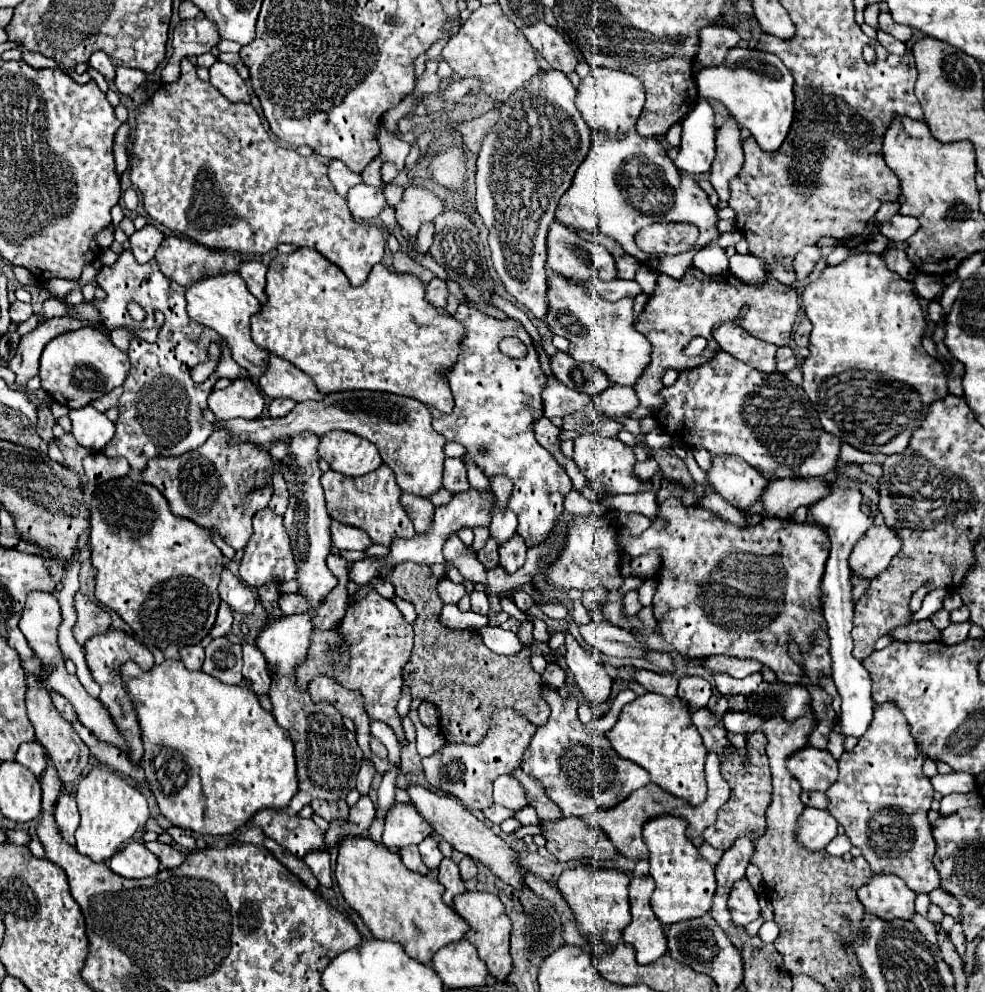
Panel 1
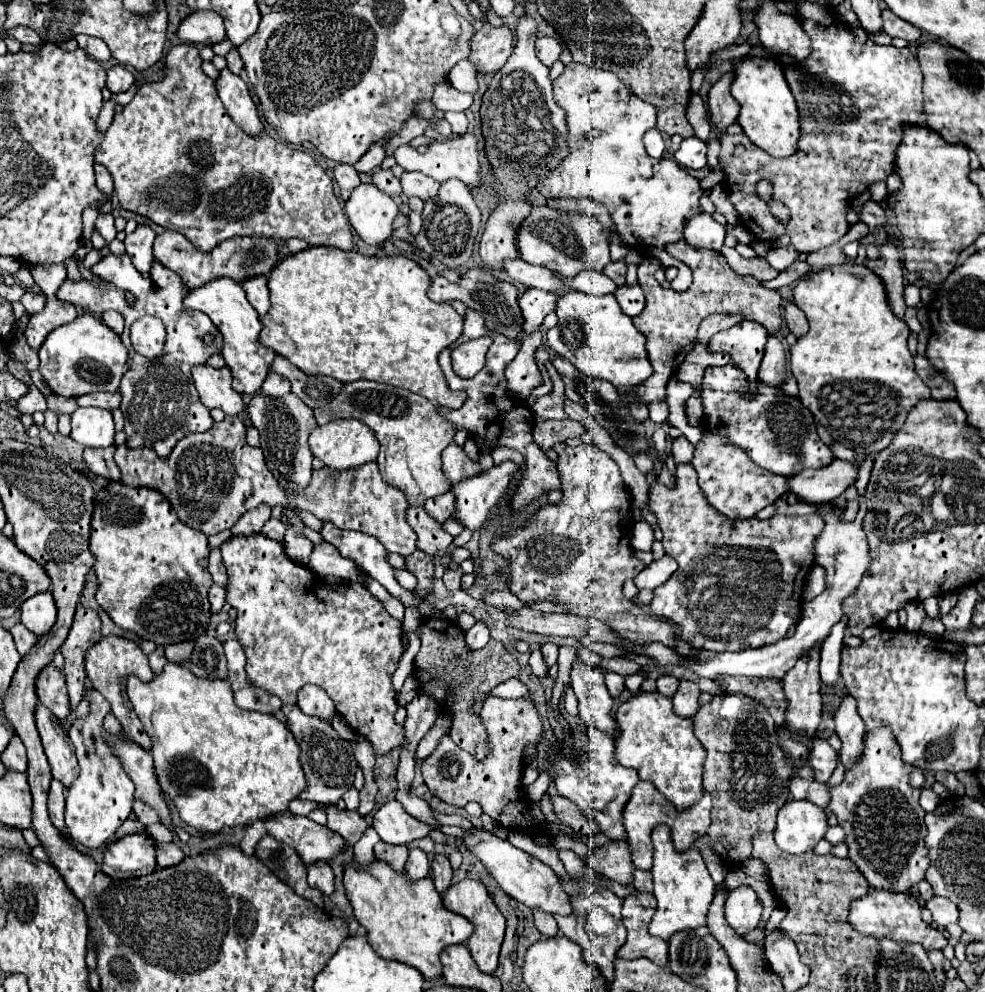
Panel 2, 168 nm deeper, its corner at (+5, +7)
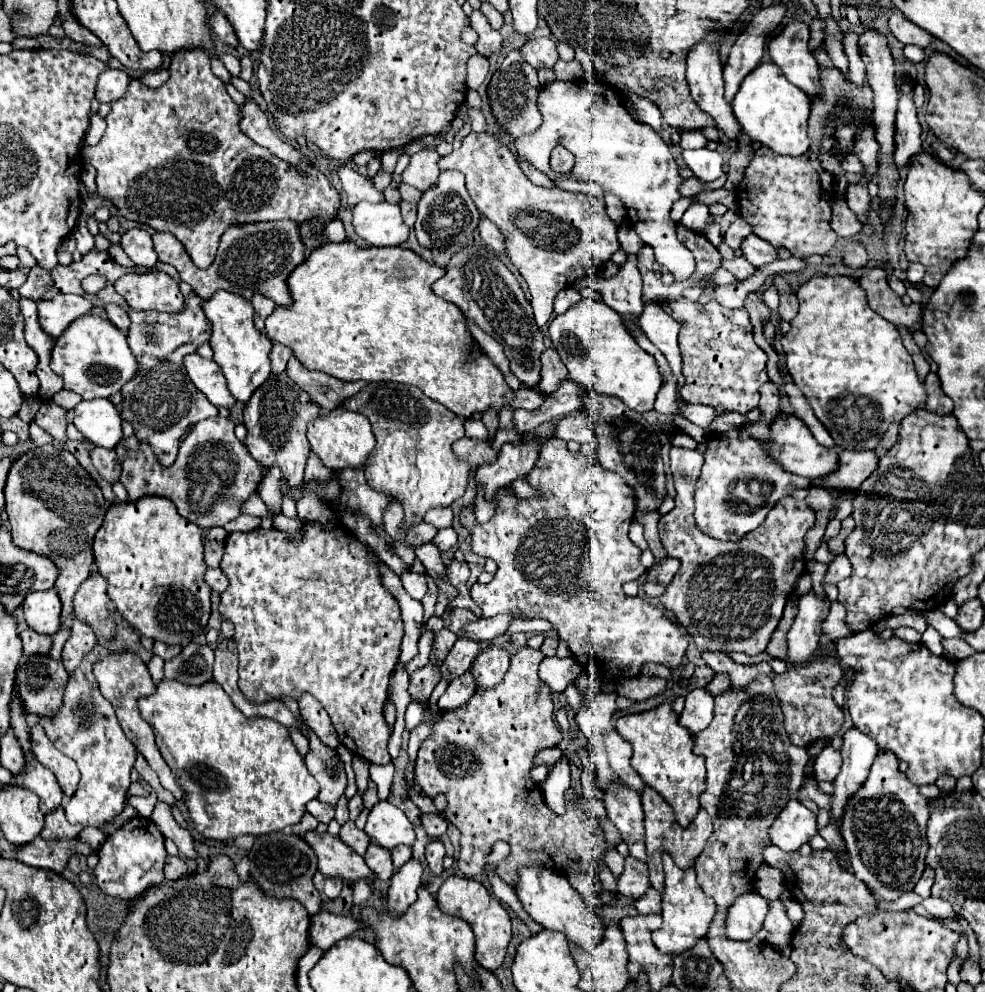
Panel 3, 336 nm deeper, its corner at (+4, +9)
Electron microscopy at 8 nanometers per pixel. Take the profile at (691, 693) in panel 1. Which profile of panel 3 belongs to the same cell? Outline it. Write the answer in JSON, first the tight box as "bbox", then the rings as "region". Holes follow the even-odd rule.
{"bbox":[680,688,714,734],"region":[[[694,688],[686,696],[686,704],[680,714],[680,724],[696,734],[712,722],[712,708],[714,708],[712,696],[708,696],[704,688]]]}

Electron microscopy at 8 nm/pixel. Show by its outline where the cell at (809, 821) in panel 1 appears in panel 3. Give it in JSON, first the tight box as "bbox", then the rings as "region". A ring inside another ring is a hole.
{"bbox":[770,800,816,850],"region":[[[790,800],[770,826],[770,840],[782,850],[798,850],[816,834],[816,814],[800,800]]]}

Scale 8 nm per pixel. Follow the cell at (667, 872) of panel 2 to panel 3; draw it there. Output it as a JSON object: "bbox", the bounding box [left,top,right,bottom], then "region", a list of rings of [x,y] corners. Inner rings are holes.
{"bbox":[652,852,716,954],"region":[[[668,852],[662,856],[664,864],[664,890],[662,890],[662,920],[664,924],[652,932],[652,942],[666,954],[678,954],[696,944],[698,938],[706,936],[708,924],[716,912],[716,904],[696,882],[694,868],[678,868]]]}

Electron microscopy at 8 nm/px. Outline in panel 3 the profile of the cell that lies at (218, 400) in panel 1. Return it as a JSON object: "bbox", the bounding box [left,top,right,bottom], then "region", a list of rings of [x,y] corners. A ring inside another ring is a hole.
{"bbox":[184,354,236,408],"region":[[[188,354],[184,358],[184,366],[194,386],[202,394],[206,394],[206,398],[214,406],[232,408],[236,404],[236,400],[232,400],[232,394],[226,388],[226,378],[222,376],[220,366],[214,360],[206,360],[200,354]]]}

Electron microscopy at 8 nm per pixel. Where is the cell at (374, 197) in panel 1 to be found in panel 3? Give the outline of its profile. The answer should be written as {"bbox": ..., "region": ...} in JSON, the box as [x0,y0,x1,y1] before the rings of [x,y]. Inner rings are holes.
{"bbox":[352,202,410,246],"region":[[[360,202],[352,208],[354,230],[370,246],[400,246],[406,242],[410,228],[402,222],[400,206],[390,202]]]}

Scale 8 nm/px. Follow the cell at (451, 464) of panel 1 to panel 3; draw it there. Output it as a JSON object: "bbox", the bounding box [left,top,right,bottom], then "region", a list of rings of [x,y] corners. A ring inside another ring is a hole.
{"bbox":[452,436,498,468],"region":[[[466,436],[460,438],[452,446],[452,452],[454,452],[454,456],[458,460],[468,462],[472,468],[478,468],[482,464],[490,464],[498,456],[498,452],[494,452],[490,444],[486,444],[486,442],[474,442],[474,440],[466,438]]]}

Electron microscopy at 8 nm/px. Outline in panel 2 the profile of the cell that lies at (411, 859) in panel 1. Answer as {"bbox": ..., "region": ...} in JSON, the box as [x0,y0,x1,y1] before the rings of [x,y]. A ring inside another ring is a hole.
{"bbox":[373,842,409,872],"region":[[[379,842],[379,844],[375,844],[373,854],[375,854],[375,860],[389,864],[395,872],[403,872],[409,850],[407,850],[407,846],[387,846],[385,842]]]}

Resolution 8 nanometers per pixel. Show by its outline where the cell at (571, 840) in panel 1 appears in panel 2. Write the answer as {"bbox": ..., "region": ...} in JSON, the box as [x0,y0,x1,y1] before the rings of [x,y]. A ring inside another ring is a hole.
{"bbox":[587,842,633,886],"region":[[[609,842],[607,846],[593,852],[593,856],[587,860],[597,872],[605,874],[611,880],[617,880],[619,884],[627,886],[633,882],[633,860],[629,846],[623,842]]]}

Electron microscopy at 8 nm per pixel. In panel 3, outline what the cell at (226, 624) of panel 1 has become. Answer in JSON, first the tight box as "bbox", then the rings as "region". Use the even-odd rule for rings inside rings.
{"bbox":[204,568,228,594],"region":[[[220,568],[206,570],[204,580],[206,580],[206,584],[212,588],[212,592],[216,592],[216,594],[222,594],[222,592],[224,592],[224,588],[228,586],[228,578],[220,572]]]}

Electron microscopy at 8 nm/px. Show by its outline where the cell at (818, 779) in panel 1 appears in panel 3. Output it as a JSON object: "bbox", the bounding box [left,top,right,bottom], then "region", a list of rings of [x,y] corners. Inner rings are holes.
{"bbox":[814,744,842,780],"region":[[[830,744],[822,748],[822,752],[816,756],[816,762],[814,762],[814,776],[818,780],[834,780],[836,774],[840,772],[840,766],[842,766],[842,758],[840,758],[840,752],[834,750]]]}

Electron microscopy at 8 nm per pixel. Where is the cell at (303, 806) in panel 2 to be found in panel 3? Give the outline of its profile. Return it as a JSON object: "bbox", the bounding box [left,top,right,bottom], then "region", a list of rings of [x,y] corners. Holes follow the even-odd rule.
{"bbox":[306,799,335,824],"region":[[[318,799],[310,801],[306,805],[306,810],[312,814],[319,822],[328,824],[334,819],[335,808],[326,803],[320,802]]]}

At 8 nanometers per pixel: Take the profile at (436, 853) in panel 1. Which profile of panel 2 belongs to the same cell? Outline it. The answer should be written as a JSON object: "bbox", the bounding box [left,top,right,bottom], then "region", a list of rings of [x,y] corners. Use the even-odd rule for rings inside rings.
{"bbox":[405,848,429,882],"region":[[[419,848],[411,850],[407,864],[405,864],[405,874],[411,882],[429,876],[429,860],[427,860],[427,854],[423,850],[419,850]]]}

